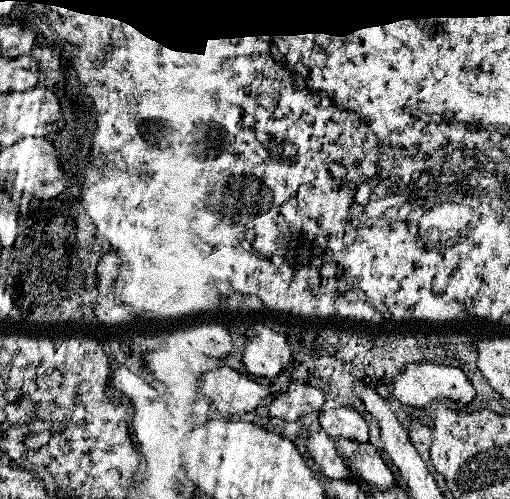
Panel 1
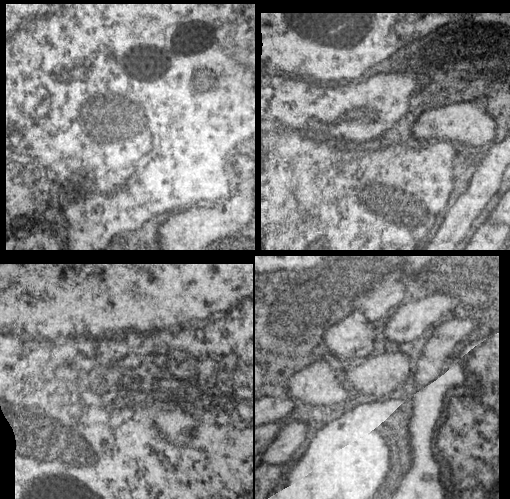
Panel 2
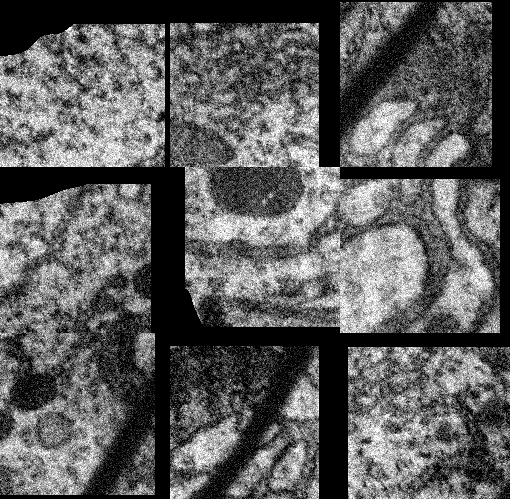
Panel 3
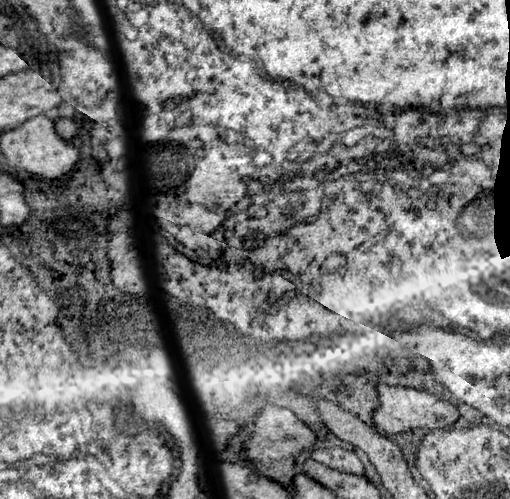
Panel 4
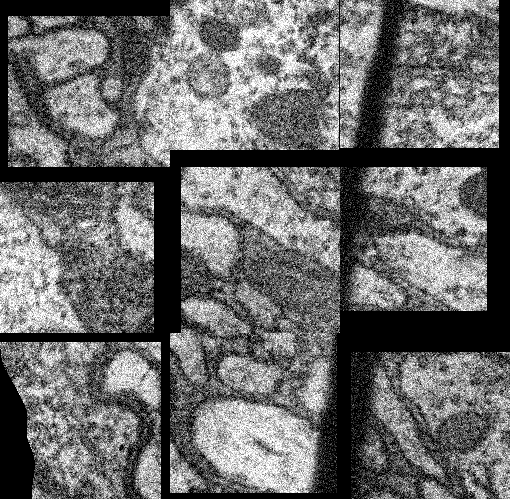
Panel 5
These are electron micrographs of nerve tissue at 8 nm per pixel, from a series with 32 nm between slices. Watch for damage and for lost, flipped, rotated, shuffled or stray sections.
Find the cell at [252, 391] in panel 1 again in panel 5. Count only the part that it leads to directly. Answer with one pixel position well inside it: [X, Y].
[242, 372]

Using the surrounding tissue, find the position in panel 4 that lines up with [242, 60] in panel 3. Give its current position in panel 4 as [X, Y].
[417, 143]

